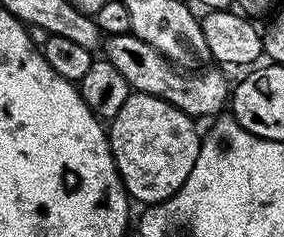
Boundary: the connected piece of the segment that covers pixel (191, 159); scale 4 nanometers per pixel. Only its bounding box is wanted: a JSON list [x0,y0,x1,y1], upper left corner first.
[108,91,200,205]

